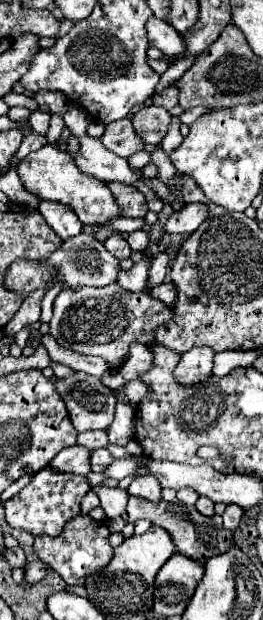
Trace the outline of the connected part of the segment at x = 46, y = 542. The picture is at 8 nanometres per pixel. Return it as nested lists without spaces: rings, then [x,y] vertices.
[[[78,514],[76,518],[72,518],[72,522],[68,522],[68,526],[64,526],[60,536],[38,536],[34,540],[34,552],[46,566],[56,570],[68,586],[84,586],[88,574],[94,574],[96,570],[108,566],[108,562],[112,560],[114,548],[110,546],[108,536],[110,530],[106,522],[92,520],[88,514]]]

